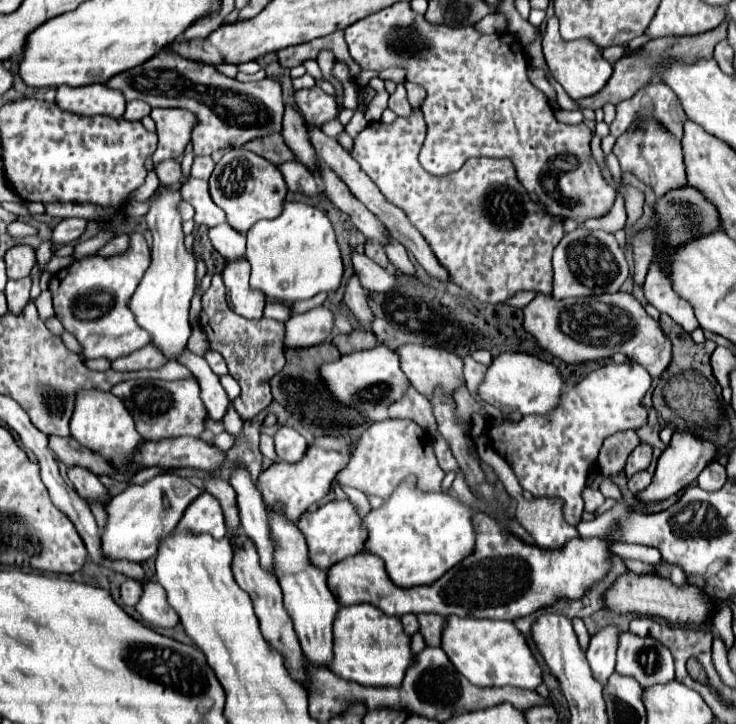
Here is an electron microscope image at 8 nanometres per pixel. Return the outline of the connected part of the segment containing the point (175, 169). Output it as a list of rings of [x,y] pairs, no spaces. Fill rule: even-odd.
[[[169,159],[169,161],[161,161],[155,165],[155,173],[157,173],[157,179],[163,183],[163,185],[171,185],[171,183],[183,183],[183,175],[181,175],[181,167],[177,161]]]

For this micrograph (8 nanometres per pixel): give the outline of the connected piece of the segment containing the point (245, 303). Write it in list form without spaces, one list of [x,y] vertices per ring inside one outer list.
[[[245,257],[237,261],[225,259],[225,269],[221,271],[225,287],[229,291],[231,309],[247,319],[259,319],[265,307],[265,295],[249,287],[249,263]]]

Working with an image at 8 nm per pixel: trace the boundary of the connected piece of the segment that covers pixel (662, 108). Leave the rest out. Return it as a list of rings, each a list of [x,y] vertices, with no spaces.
[[[661,83],[647,85],[639,89],[631,99],[617,105],[617,117],[611,123],[611,135],[621,137],[637,121],[655,119],[663,125],[675,139],[683,137],[683,121],[687,121],[685,111],[673,91]]]

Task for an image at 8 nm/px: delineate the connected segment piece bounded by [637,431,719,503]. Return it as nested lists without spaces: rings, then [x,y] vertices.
[[[691,431],[675,433],[671,443],[667,445],[667,449],[661,453],[657,461],[657,471],[653,475],[651,485],[641,495],[637,495],[637,499],[643,503],[657,503],[657,501],[669,499],[671,495],[677,495],[697,479],[697,475],[717,457],[717,453],[719,453],[717,445],[713,445],[711,441],[701,441],[701,437],[693,435]]]

